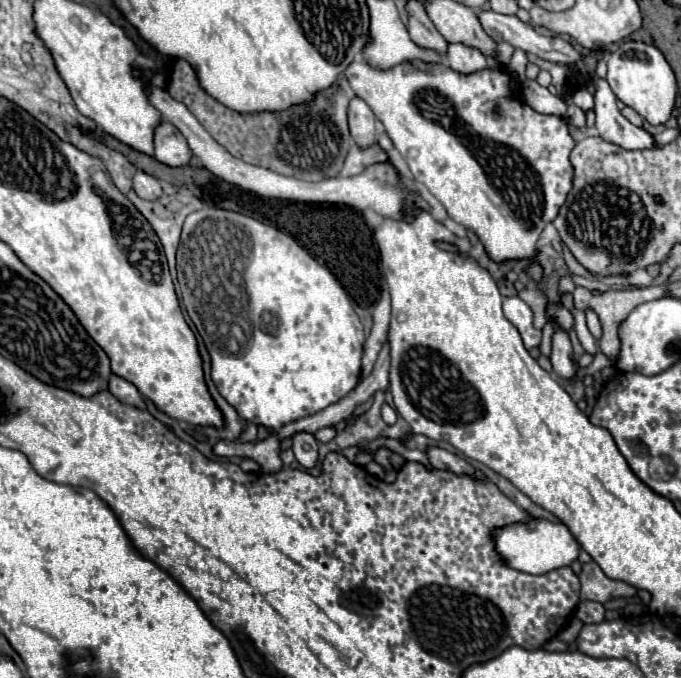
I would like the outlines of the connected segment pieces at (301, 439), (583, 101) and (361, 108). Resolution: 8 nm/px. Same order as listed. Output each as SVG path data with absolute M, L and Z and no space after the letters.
M295 433L293 437L295 459L303 467L313 467L317 463L317 439L311 433Z
M577 89L577 91L571 95L571 99L573 99L573 103L575 103L577 107L581 107L583 111L587 111L587 109L593 107L593 95L591 95L587 89Z
M359 97L349 103L349 131L359 149L367 149L375 143L375 115Z

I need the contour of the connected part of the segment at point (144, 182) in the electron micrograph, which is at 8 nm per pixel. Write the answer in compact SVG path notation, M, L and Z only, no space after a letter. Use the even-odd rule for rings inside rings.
M137 171L135 177L133 177L133 191L141 197L141 199L147 199L147 201L153 201L157 197L161 197L161 185L155 177L143 173L143 171Z

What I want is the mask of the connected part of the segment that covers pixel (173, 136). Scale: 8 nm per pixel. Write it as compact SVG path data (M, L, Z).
M167 121L155 127L155 159L169 167L183 167L191 159L185 137Z

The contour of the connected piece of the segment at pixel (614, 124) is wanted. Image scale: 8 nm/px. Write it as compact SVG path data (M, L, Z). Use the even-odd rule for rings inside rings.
M595 81L595 87L595 125L599 135L605 141L611 141L625 149L657 149L655 137L647 129L633 125L621 115L607 81Z

